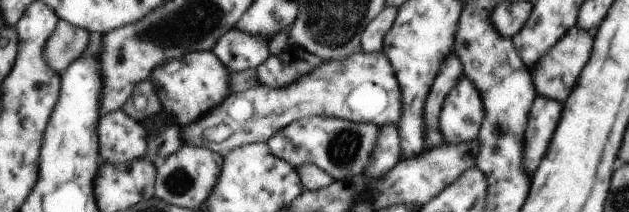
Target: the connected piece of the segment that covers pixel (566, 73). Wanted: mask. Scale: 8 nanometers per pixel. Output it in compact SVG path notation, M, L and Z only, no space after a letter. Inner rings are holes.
M573 26L571 30L567 30L567 34L545 54L542 56L534 66L534 70L531 69L531 76L535 72L532 80L535 80L535 90L537 94L541 96L549 96L553 100L559 100L559 102L565 102L565 98L571 94L575 82L577 82L577 76L579 72L583 70L583 66L589 62L589 56L591 56L591 50L593 50L593 36L577 26ZM551 76L553 76L553 84L551 84Z

